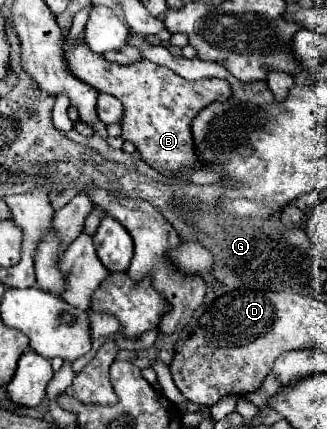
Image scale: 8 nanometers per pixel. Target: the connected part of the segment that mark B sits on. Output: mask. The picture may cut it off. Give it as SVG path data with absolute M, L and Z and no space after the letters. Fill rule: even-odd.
M82 37L74 45L74 51L68 51L66 45L66 59L70 69L78 79L92 85L100 93L108 93L118 97L124 107L122 125L122 139L132 141L152 169L160 171L166 177L178 177L182 169L198 169L202 161L194 151L190 123L192 119L210 103L220 101L226 103L232 97L232 89L224 79L198 79L186 81L168 67L160 67L148 59L140 59L136 63L118 65L108 63L102 55L92 53Z

